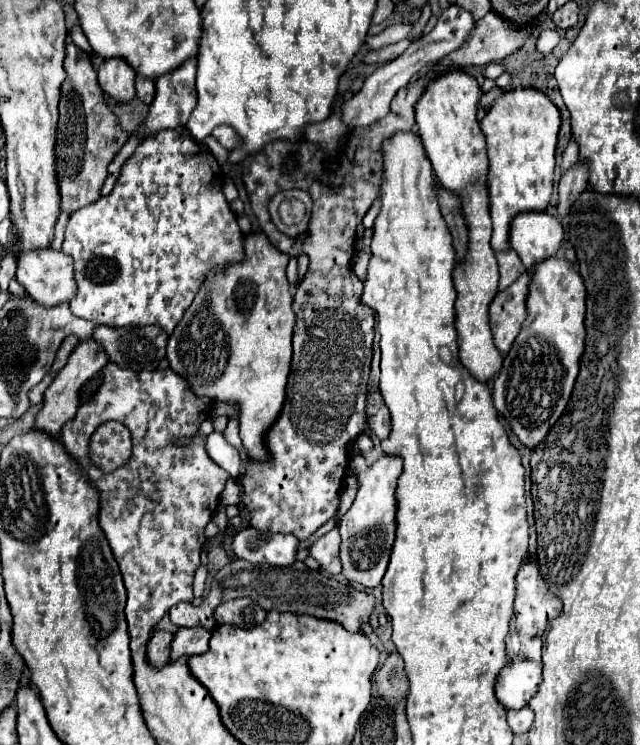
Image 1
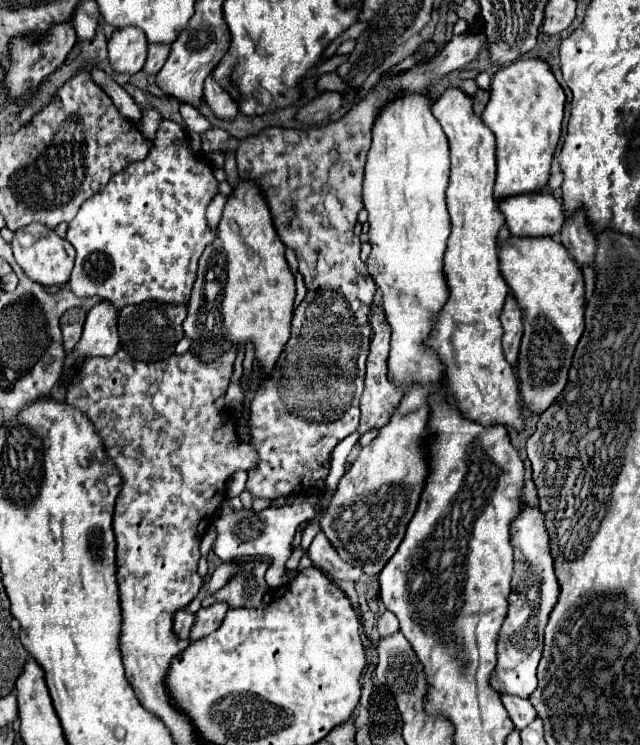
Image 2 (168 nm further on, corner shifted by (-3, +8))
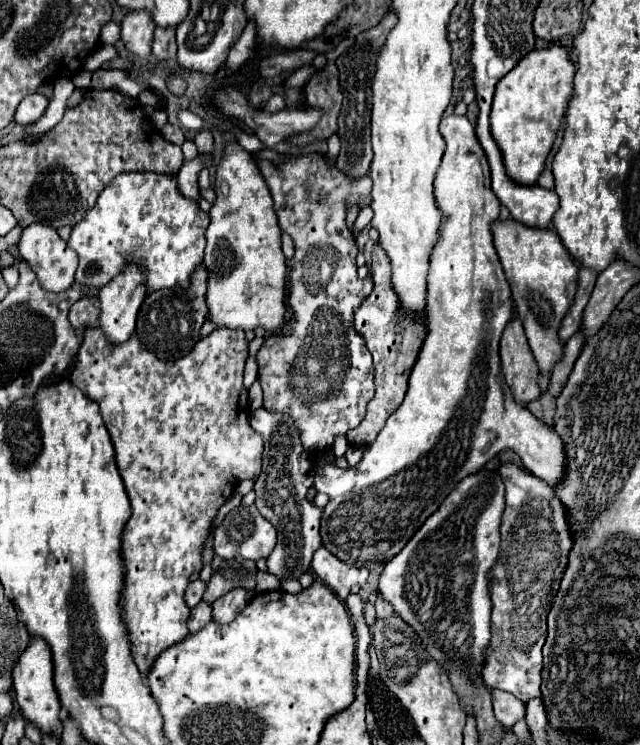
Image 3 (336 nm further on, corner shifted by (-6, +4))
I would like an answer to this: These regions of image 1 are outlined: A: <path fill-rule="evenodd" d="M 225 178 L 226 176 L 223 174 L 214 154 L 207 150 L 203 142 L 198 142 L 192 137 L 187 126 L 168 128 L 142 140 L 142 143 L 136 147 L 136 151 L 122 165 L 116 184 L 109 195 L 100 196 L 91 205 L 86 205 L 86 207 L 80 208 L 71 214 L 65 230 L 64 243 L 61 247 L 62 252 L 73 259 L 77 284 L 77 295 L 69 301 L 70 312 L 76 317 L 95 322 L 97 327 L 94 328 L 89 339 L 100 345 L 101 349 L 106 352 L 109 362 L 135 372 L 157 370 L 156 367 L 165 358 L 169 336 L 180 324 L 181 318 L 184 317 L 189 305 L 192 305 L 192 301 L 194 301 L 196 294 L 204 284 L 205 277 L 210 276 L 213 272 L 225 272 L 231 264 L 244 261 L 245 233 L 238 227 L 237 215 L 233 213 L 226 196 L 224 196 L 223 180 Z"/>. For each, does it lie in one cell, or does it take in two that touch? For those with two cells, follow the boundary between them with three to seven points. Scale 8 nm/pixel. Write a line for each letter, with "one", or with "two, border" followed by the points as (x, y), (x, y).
A: two, border (97, 326), (103, 324), (112, 327), (134, 327), (151, 324), (159, 327), (168, 336)

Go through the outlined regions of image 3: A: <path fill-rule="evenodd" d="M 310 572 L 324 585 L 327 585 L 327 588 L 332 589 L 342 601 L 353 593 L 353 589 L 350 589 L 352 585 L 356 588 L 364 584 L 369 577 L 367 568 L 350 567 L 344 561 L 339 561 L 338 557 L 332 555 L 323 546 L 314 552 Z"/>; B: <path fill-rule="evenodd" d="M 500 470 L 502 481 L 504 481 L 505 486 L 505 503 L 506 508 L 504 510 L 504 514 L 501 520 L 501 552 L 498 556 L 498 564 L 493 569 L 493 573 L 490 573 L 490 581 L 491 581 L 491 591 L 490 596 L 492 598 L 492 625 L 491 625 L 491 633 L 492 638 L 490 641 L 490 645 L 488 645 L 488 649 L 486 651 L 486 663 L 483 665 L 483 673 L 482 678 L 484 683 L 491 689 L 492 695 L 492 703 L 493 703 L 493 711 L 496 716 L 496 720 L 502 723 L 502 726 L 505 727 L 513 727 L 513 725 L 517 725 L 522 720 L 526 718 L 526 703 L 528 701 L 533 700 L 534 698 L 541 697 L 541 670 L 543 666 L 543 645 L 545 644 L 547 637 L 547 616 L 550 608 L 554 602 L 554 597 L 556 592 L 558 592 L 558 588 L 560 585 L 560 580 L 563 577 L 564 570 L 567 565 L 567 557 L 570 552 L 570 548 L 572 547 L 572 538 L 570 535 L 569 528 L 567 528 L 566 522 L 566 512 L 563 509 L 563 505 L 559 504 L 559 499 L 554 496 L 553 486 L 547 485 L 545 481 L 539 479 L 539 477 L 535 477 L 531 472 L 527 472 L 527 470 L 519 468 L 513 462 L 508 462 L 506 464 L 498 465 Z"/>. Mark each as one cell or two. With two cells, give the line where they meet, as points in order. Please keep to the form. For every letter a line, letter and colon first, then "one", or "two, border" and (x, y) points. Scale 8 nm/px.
A: one
B: two, border (491, 690), (498, 689), (510, 692), (524, 704)

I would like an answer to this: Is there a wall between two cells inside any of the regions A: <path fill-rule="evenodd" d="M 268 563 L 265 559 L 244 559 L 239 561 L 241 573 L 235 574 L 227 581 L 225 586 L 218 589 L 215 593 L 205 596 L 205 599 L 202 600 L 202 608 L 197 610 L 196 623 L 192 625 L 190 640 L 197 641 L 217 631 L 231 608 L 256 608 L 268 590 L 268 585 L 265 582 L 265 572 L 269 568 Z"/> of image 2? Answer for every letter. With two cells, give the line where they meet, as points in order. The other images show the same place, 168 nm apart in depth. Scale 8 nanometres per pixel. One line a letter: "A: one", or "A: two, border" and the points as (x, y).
A: two, border (202, 607), (218, 601), (227, 602), (232, 607)

